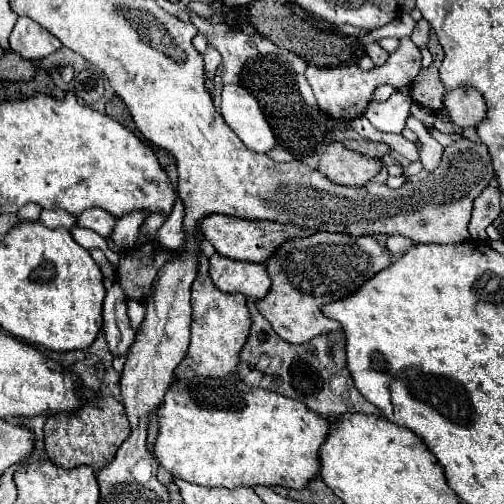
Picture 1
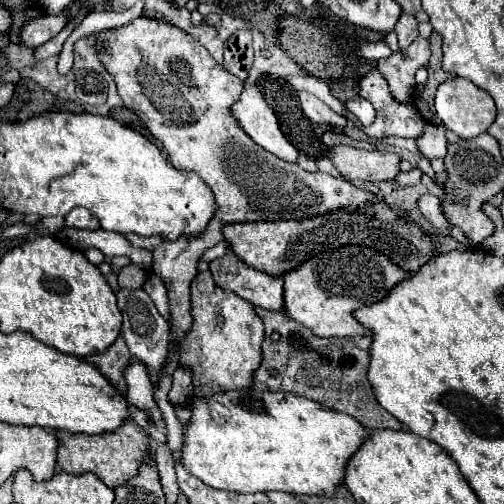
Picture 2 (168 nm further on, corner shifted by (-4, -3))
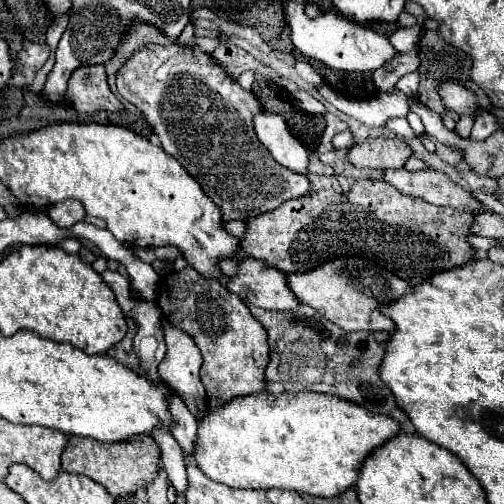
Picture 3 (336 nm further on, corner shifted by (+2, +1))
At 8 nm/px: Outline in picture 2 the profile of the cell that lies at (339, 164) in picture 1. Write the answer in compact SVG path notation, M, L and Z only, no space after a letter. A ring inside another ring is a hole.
M352 146L332 148L332 162L346 180L380 182L400 174L400 156L386 150L358 150Z

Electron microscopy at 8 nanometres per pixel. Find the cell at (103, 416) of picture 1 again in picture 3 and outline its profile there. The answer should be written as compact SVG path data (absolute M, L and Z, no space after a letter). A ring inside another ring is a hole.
M68 436L68 444L62 452L62 470L84 474L94 482L102 484L114 498L136 494L136 490L148 486L160 468L160 448L152 440L152 436L128 438L126 442L104 444L92 438Z

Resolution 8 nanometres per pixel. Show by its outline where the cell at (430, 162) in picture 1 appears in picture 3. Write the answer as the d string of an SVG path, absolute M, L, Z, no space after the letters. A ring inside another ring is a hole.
M406 168L386 170L384 180L392 184L396 190L408 196L418 196L436 206L452 206L462 210L478 210L478 200L456 186L444 172L440 170L418 170L410 172Z

